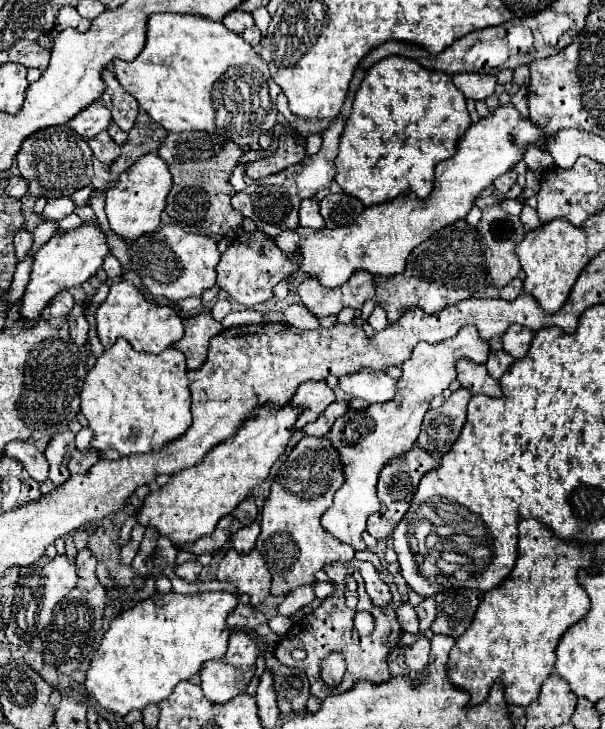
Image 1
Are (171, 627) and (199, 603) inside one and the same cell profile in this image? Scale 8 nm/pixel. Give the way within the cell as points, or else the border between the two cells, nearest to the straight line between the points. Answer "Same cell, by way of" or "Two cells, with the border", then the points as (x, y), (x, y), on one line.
Same cell, by way of (187, 619)

